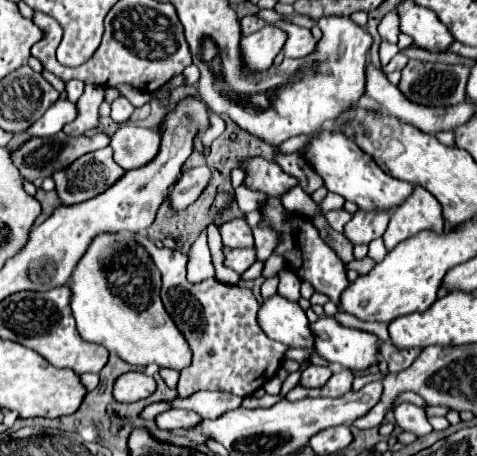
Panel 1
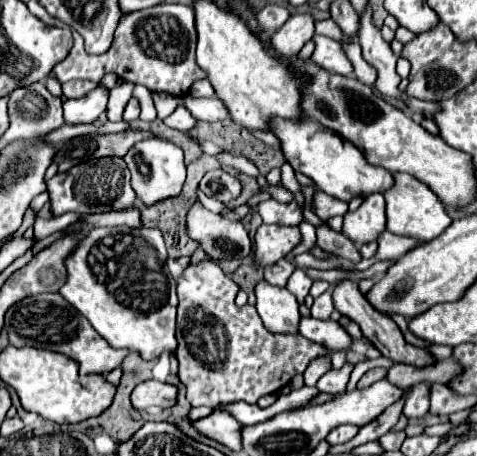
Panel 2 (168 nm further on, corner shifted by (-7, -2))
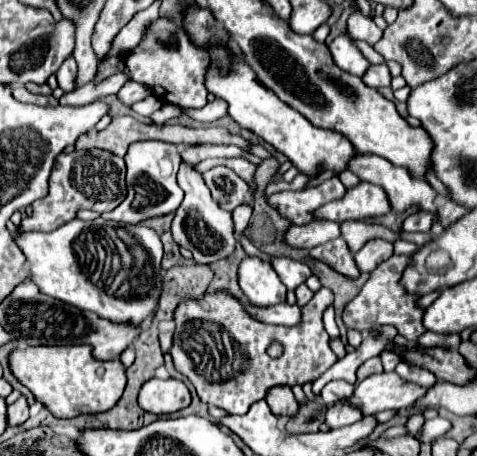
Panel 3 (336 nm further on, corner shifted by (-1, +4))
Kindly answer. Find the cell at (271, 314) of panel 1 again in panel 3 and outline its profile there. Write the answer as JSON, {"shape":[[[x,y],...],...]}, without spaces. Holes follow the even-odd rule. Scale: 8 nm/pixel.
{"shape":[[[245,257],[237,271],[239,287],[245,297],[257,307],[269,307],[285,301],[285,285],[279,281],[269,261],[259,257]]]}

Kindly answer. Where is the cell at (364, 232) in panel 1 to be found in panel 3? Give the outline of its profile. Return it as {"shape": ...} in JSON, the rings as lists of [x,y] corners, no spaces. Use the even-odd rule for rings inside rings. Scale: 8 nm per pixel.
{"shape":[[[359,183],[345,191],[341,199],[329,201],[317,211],[313,211],[313,219],[329,219],[329,221],[359,221],[369,217],[389,215],[391,205],[387,193],[373,183]]]}

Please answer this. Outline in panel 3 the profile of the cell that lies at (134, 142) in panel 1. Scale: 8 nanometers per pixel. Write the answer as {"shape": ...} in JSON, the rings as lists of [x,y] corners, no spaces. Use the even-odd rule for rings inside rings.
{"shape":[[[139,141],[133,143],[125,155],[127,163],[127,197],[113,211],[105,213],[105,219],[137,225],[151,217],[161,217],[173,213],[183,197],[183,191],[177,185],[177,171],[181,165],[177,145],[163,141]]]}

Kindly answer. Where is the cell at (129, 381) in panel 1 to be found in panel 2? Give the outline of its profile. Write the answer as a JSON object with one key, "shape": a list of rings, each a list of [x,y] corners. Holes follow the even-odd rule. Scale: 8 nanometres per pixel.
{"shape":[[[151,379],[151,381],[143,381],[143,383],[139,383],[139,387],[135,387],[135,391],[131,393],[131,403],[139,411],[149,405],[159,405],[159,407],[167,409],[167,407],[175,405],[175,397],[177,397],[175,385]]]}

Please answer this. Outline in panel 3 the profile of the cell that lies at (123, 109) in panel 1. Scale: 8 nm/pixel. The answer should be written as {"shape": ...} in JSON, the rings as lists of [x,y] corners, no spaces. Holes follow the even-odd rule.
{"shape":[[[127,81],[127,83],[121,87],[121,91],[119,91],[119,97],[121,97],[121,101],[123,101],[125,105],[131,105],[131,103],[135,103],[135,101],[141,101],[141,99],[145,99],[147,95],[151,95],[151,89],[145,87],[145,85],[141,85],[141,83],[135,83],[135,81]]]}

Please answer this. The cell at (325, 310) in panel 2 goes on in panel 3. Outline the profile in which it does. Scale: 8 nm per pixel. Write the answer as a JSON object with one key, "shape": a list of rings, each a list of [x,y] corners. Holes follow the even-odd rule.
{"shape":[[[321,287],[313,299],[301,307],[301,325],[275,327],[263,325],[241,309],[241,303],[229,293],[203,295],[197,301],[181,301],[175,311],[175,337],[171,357],[175,369],[185,375],[207,405],[225,409],[231,415],[245,415],[249,407],[277,385],[305,385],[321,377],[339,357],[329,347],[329,335],[323,329],[321,315],[333,303],[333,293]],[[277,341],[283,347],[281,357],[269,357],[269,345]]]}

